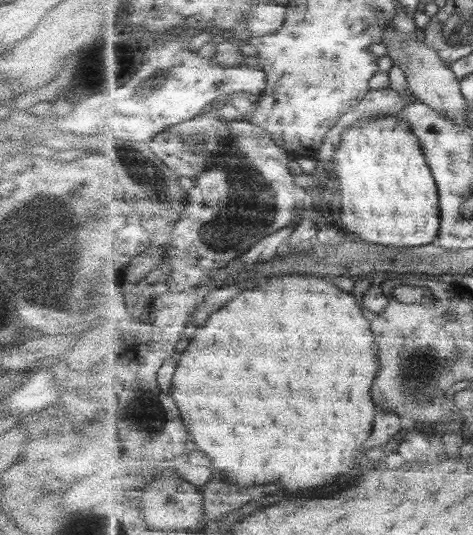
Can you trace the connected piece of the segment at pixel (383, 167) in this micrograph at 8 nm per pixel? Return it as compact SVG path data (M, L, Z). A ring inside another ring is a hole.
M383 116L354 124L342 134L331 167L340 178L339 188L342 192L341 204L334 218L348 235L393 248L416 248L438 242L440 231L443 230L441 191L420 138L403 117Z

